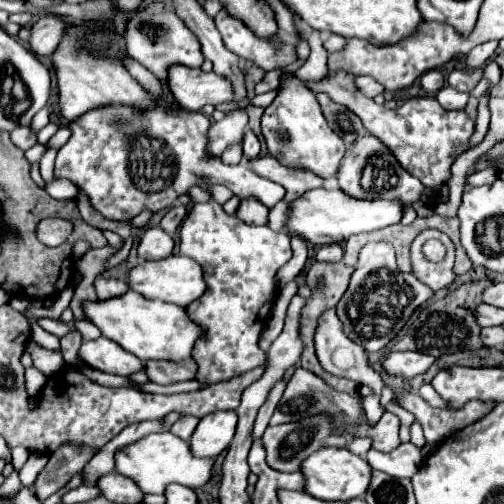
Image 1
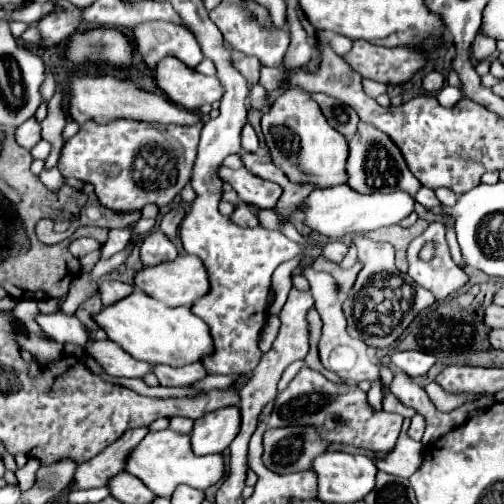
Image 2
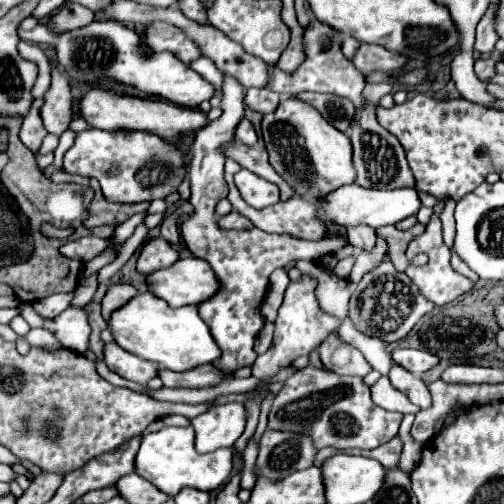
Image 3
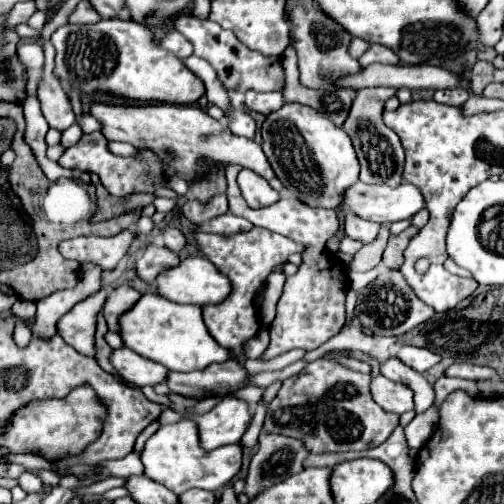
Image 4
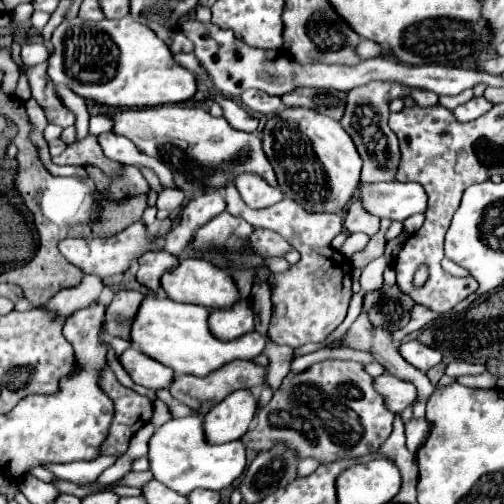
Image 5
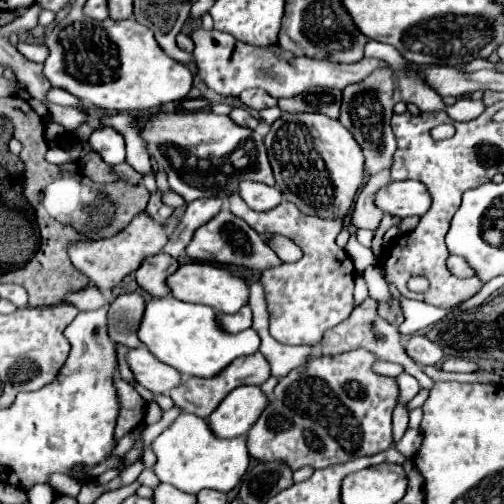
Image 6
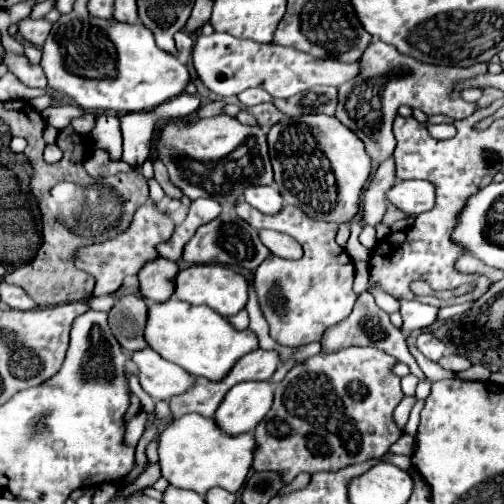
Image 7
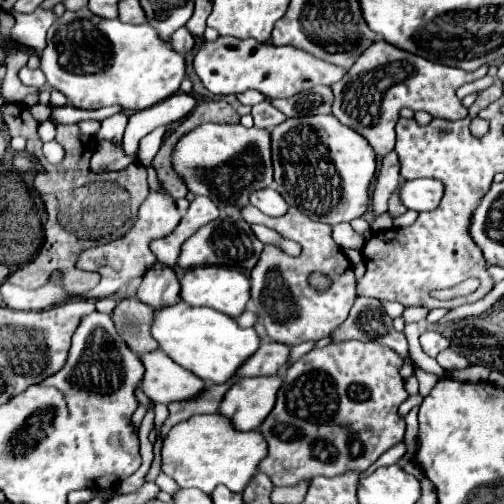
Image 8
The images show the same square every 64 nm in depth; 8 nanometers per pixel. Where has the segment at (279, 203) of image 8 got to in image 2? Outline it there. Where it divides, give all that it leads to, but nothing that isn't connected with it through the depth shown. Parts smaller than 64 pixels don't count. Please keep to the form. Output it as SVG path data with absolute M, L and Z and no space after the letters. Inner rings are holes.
M220 166L218 176L220 176L222 182L232 184L232 188L236 190L236 194L240 196L242 202L254 204L254 206L264 208L264 210L274 208L280 194L282 194L282 188L278 184L264 180L264 178L248 172L246 168L232 170L232 168Z

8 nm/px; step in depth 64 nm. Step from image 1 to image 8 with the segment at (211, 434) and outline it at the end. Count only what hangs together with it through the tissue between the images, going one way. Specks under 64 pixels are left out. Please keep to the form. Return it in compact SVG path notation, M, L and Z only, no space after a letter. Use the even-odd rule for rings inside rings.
M280 376L238 378L220 402L218 412L240 430L256 430L270 414L280 384Z

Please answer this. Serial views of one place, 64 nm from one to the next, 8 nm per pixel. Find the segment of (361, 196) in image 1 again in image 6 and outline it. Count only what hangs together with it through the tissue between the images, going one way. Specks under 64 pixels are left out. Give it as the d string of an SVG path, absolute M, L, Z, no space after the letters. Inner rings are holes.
M368 40L364 46L364 56L378 58L378 60L384 60L390 64L388 70L378 70L378 72L370 74L366 80L362 80L360 84L346 86L342 92L340 124L344 128L348 128L350 134L354 136L354 140L360 144L364 158L366 158L366 166L364 166L366 176L374 176L376 172L392 168L392 160L394 160L394 152L396 152L396 138L390 128L390 118L392 118L392 106L396 102L406 102L406 104L414 102L424 112L444 110L444 112L448 112L448 116L452 120L458 120L458 122L474 120L476 116L480 116L486 110L482 100L466 100L466 102L456 102L454 106L444 106L442 98L436 94L436 90L426 86L418 78L418 74L410 68L410 64L390 44Z

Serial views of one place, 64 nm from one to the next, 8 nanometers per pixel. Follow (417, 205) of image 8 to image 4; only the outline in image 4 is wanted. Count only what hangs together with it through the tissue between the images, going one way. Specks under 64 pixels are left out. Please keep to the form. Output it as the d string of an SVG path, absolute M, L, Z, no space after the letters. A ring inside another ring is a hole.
M356 182L352 188L348 188L340 208L336 208L340 214L348 216L350 212L354 216L360 216L364 220L372 220L376 224L392 224L398 220L406 220L412 218L418 210L424 208L424 198L420 194L418 188L414 188L412 184L400 184L398 188L390 188L390 186L372 186L372 184L364 184L364 182Z

